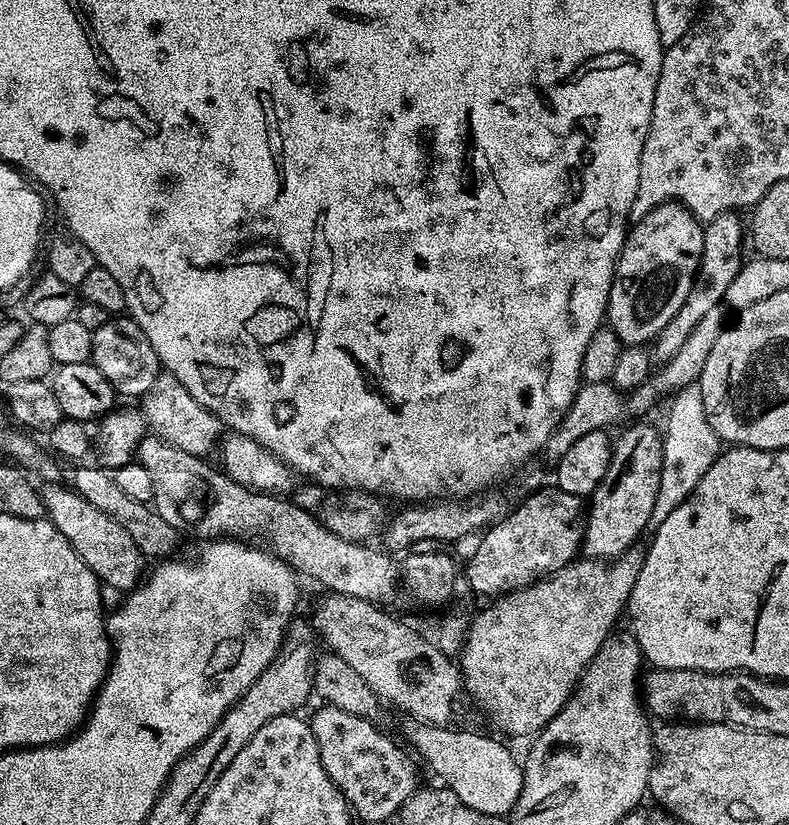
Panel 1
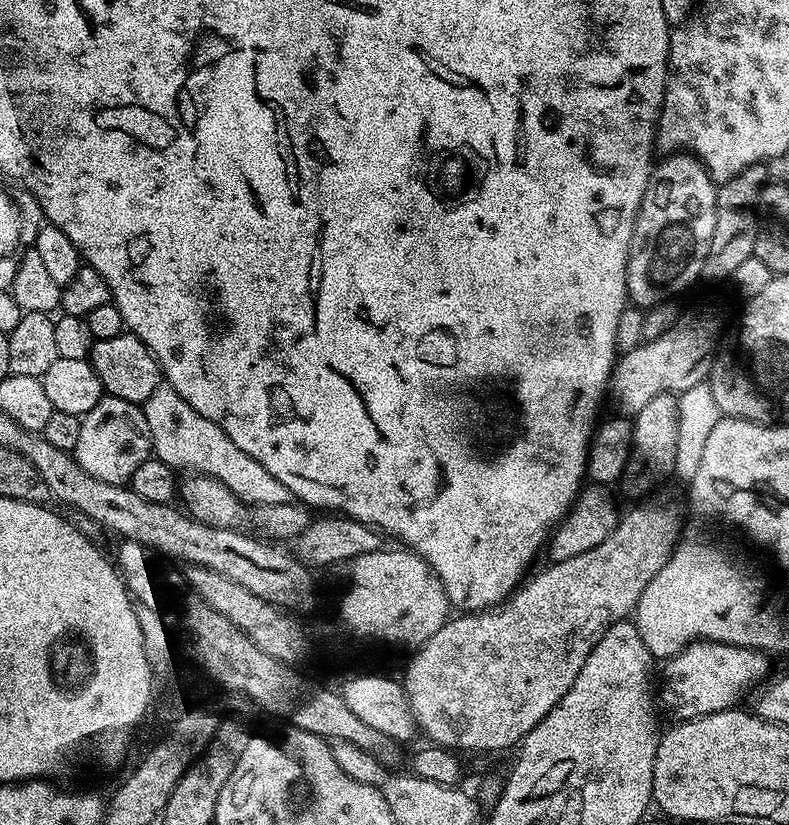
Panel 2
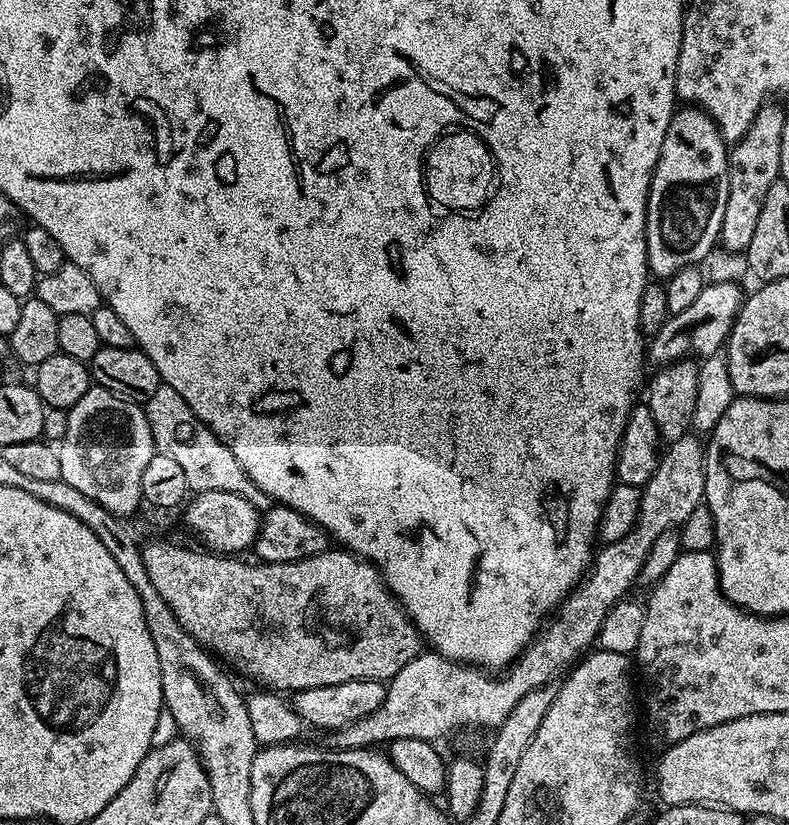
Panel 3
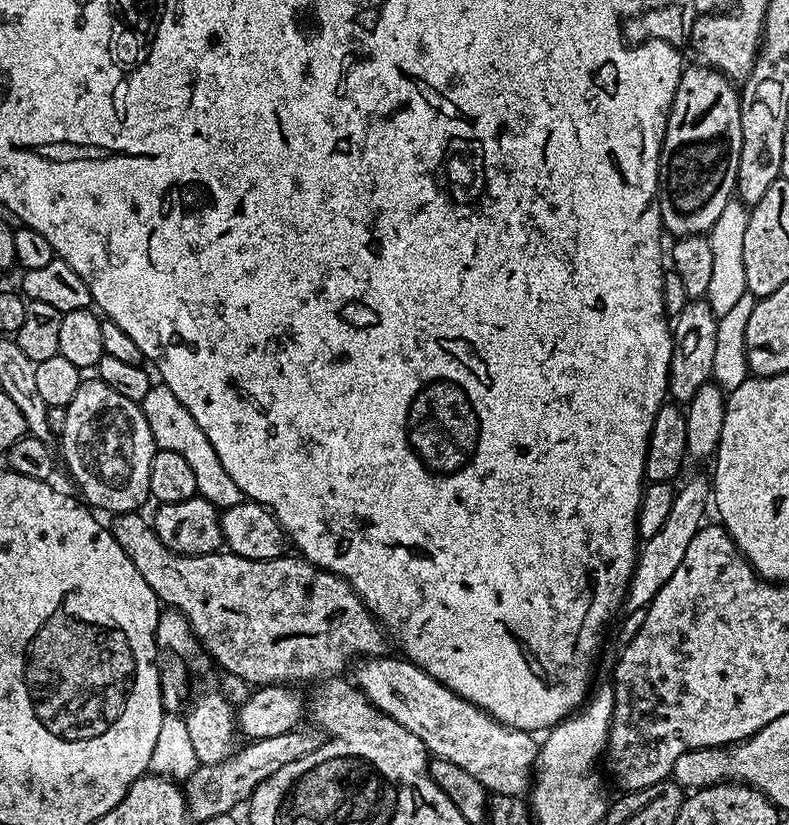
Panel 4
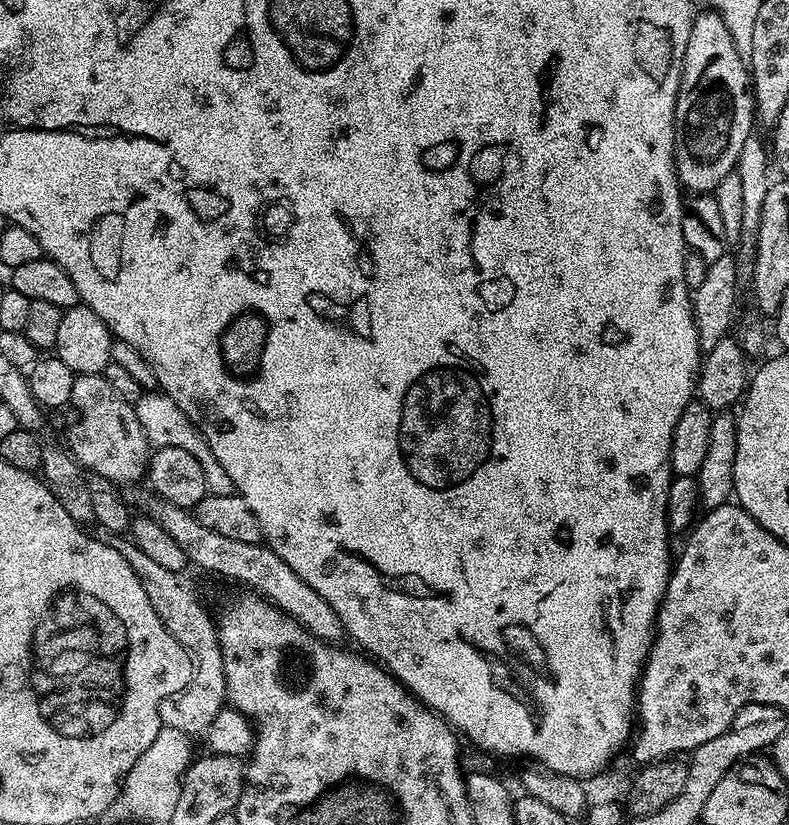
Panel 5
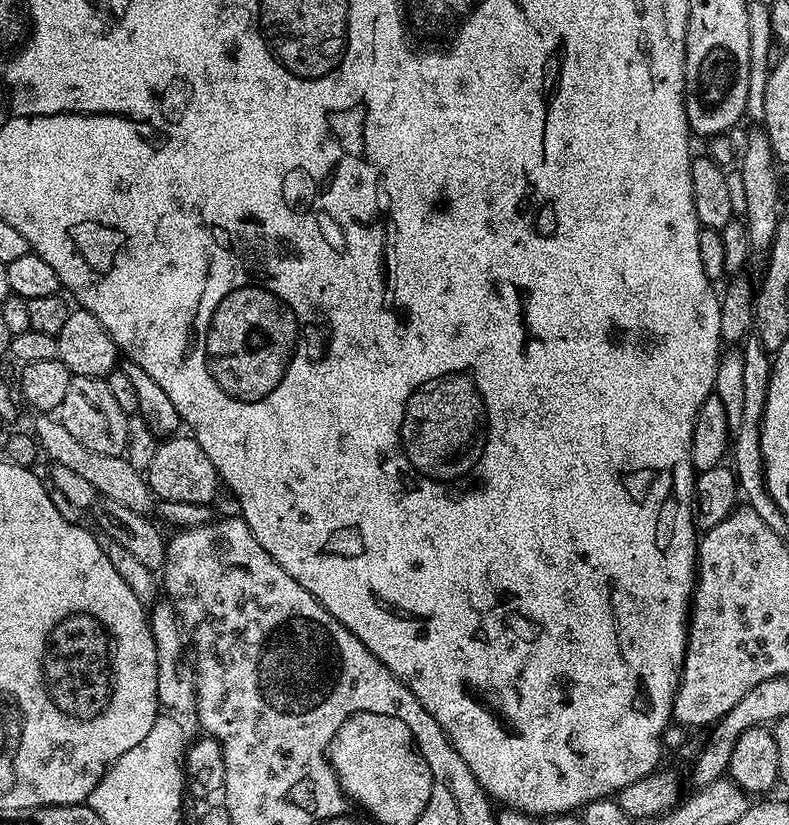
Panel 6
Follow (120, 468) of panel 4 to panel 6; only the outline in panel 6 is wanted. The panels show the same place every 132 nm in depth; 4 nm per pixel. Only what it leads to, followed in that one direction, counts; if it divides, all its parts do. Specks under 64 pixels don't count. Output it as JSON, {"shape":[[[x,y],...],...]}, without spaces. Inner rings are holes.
{"shape":[[[73,376],[70,387],[66,389],[66,398],[62,398],[58,409],[60,424],[66,426],[82,446],[111,456],[125,455],[128,417],[129,413],[124,412],[114,394],[110,394],[107,379],[98,376]]]}

